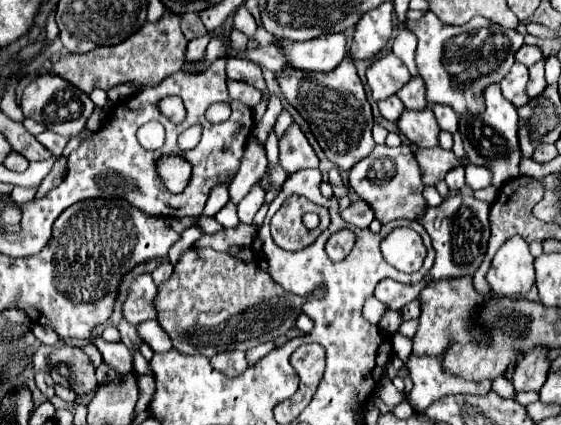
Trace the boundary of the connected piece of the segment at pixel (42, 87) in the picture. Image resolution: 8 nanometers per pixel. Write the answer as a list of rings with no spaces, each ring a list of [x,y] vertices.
[[[45,73],[45,75],[39,75],[37,79],[33,79],[25,87],[19,107],[21,107],[25,117],[35,119],[35,121],[43,123],[49,131],[71,139],[71,137],[77,137],[85,129],[87,119],[91,117],[95,105],[89,99],[89,95],[85,95],[77,87],[69,85],[65,79],[61,79],[57,75],[51,75],[51,73]]]

